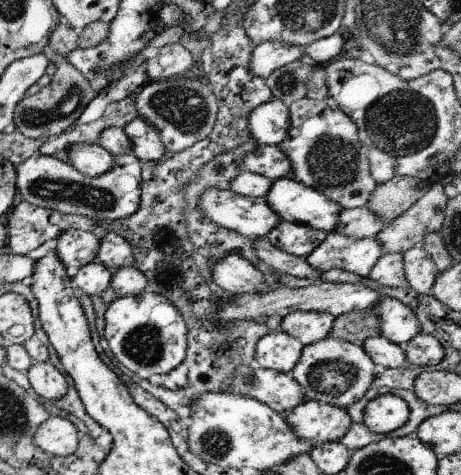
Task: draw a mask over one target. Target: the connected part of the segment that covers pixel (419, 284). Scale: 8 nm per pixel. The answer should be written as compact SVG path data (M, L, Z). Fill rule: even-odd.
M418 245L403 254L405 280L418 294L431 292L435 278L439 273L431 256Z

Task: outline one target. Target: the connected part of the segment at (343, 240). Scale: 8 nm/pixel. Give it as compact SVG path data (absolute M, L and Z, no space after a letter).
M332 231L305 259L318 273L340 269L366 278L382 255L375 237L353 239Z

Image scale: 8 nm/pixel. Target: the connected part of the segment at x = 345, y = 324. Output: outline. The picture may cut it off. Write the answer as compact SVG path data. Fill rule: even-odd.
M361 310L335 317L329 336L362 345L367 338L378 336L379 320L374 310Z

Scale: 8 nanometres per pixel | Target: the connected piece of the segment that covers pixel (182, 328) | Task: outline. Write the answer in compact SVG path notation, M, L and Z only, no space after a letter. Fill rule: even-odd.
M149 291L118 298L108 305L105 338L118 362L136 373L142 380L150 381L153 376L172 372L187 355L187 326L183 316L164 296Z

